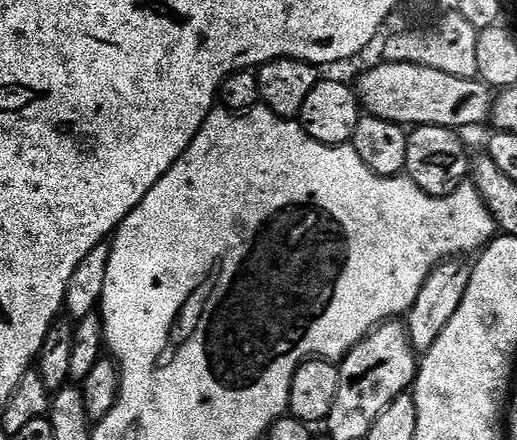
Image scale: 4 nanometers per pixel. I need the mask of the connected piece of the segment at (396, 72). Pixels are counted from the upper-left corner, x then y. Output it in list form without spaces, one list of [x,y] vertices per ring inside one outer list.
[[[381,62],[361,74],[355,83],[357,101],[366,115],[391,120],[406,128],[442,126],[460,131],[461,126],[488,123],[493,108],[490,87],[480,80],[461,79],[413,63]]]

